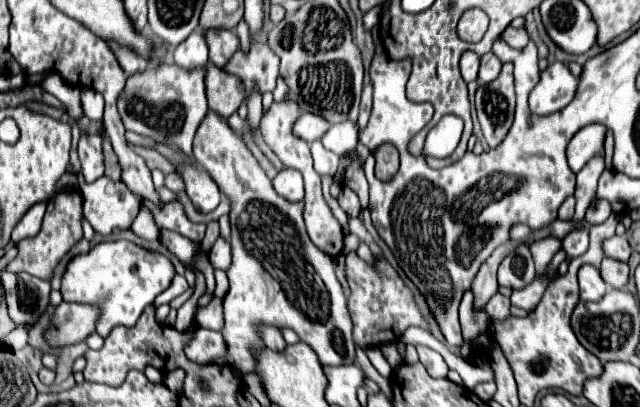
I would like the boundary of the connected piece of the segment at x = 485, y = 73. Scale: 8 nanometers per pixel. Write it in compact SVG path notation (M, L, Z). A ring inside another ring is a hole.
M487 52L487 54L483 54L481 56L481 68L479 68L479 82L481 84L487 84L487 82L491 82L493 78L497 78L499 76L499 72L501 72L501 60L493 54L493 52Z

